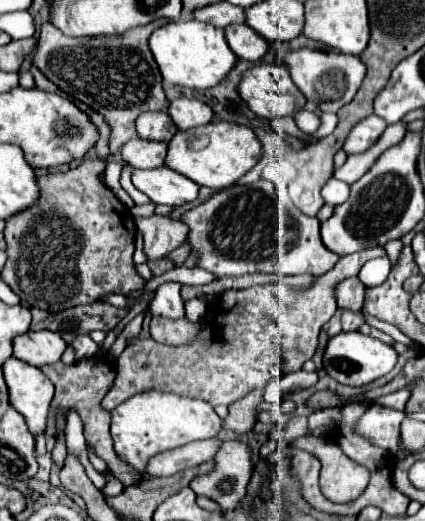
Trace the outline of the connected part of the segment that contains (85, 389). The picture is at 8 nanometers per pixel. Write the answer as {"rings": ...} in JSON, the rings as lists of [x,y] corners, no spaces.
{"rings":[[[106,353],[104,355],[92,355],[92,357],[86,357],[86,359],[80,359],[80,361],[74,361],[72,365],[64,365],[62,361],[56,361],[52,365],[42,365],[40,371],[54,383],[56,387],[56,393],[54,393],[54,399],[50,403],[50,413],[48,413],[48,425],[46,425],[46,435],[52,435],[52,437],[58,437],[58,429],[56,429],[56,409],[62,409],[64,413],[68,413],[70,409],[74,409],[82,423],[84,423],[84,437],[86,437],[86,443],[92,447],[92,451],[104,459],[108,463],[108,467],[112,469],[114,477],[118,481],[122,481],[124,487],[128,485],[134,485],[138,483],[142,477],[138,475],[138,471],[134,467],[130,467],[126,461],[122,461],[114,447],[112,447],[112,435],[110,435],[110,413],[104,411],[100,407],[100,401],[104,399],[104,395],[110,391],[112,383],[114,383],[114,377],[116,377],[116,361],[110,359]]]}

